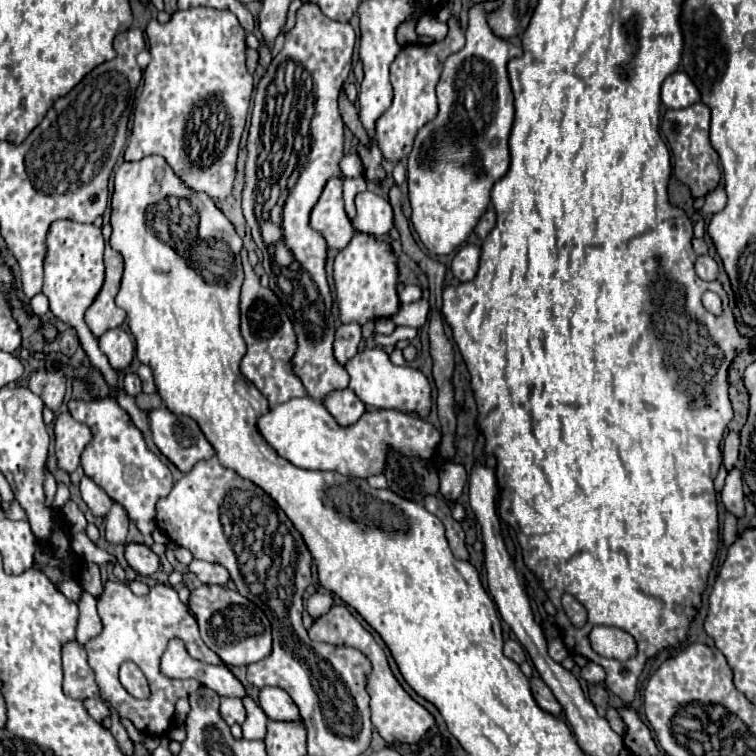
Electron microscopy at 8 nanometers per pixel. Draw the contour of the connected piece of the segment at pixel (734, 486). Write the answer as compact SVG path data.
M733 468L727 474L727 482L725 488L721 490L721 500L727 508L727 512L731 512L737 518L745 516L745 508L743 508L743 480L741 480L741 472L739 468Z

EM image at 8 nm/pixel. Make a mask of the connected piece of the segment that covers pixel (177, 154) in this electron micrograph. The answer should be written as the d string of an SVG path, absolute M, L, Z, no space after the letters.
M191 8L191 10L177 10L171 16L171 22L159 24L157 20L151 20L147 24L147 38L149 38L149 52L151 52L151 62L147 70L143 72L143 94L141 100L137 100L135 114L133 114L133 130L125 148L125 160L127 162L137 162L143 160L145 156L163 156L167 164L173 168L173 172L181 178L185 186L189 186L195 192L205 192L213 200L225 200L231 192L233 180L235 180L235 160L237 160L237 148L239 148L239 138L245 128L247 120L247 110L249 110L249 100L253 92L253 78L245 68L245 30L241 24L237 24L237 16L231 12L217 12L213 8Z

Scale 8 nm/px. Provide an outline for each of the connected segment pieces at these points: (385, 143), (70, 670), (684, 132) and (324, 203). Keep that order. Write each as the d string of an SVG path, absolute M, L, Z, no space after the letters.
M449 18L449 34L445 40L435 44L407 44L401 48L397 58L391 64L391 86L393 86L393 104L377 122L377 140L383 152L383 158L391 162L399 162L409 156L413 138L417 130L437 116L437 98L435 86L441 76L443 62L447 56L459 52L465 46L465 34L459 30L455 18Z
M75 640L65 644L63 648L63 670L65 670L65 682L63 692L71 698L101 698L99 686L95 682L93 670L87 664L87 652L81 648Z
M697 102L689 108L667 110L663 114L663 120L661 120L661 132L667 138L671 154L675 158L673 160L675 174L683 184L687 184L691 188L693 198L709 194L711 190L717 188L717 184L721 180L719 156L709 142L709 118L711 118L709 108L703 102Z
M331 178L325 184L323 194L313 206L309 216L311 228L325 238L327 248L337 248L337 250L343 250L355 234L351 220L343 208L341 184L343 184L341 178Z

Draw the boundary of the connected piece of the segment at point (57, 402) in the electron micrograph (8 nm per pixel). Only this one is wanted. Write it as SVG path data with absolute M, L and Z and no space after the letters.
M35 372L29 380L29 388L43 398L49 410L57 412L65 396L65 376L61 372Z

